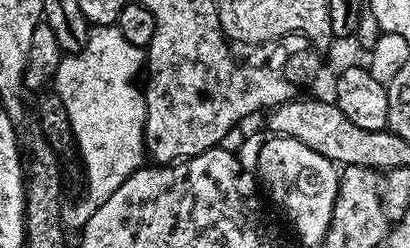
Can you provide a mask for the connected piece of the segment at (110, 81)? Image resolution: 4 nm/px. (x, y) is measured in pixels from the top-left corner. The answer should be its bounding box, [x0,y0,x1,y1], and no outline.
[55,25,147,229]

